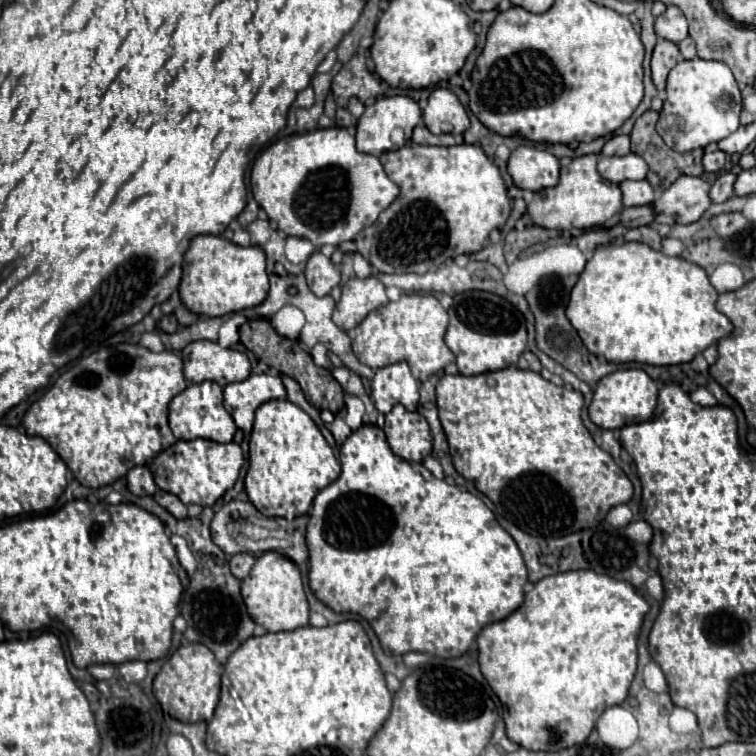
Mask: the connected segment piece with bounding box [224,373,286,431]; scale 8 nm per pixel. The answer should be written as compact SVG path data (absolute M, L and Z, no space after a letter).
M260 373L260 375L250 375L244 381L238 383L228 383L224 387L224 407L228 407L228 413L232 415L234 423L242 429L242 431L252 431L252 423L254 423L254 411L258 405L270 401L270 399L286 399L286 389L282 385L280 377L268 375L268 373Z

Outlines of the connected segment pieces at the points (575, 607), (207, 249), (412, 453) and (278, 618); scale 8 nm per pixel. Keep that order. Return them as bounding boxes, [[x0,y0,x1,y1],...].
[[476,571,650,751],[180,235,268,317],[384,405,432,463],[242,551,308,631]]

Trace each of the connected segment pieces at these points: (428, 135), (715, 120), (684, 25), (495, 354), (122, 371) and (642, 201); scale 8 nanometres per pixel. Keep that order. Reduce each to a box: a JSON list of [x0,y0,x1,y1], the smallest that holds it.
[[412,123,454,145],[656,57,740,151],[654,5,688,43],[444,291,526,375],[22,343,186,489],[620,179,656,207]]

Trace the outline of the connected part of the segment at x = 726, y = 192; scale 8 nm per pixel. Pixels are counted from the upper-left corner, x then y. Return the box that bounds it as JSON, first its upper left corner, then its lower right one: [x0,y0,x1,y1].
[710,173,736,203]

